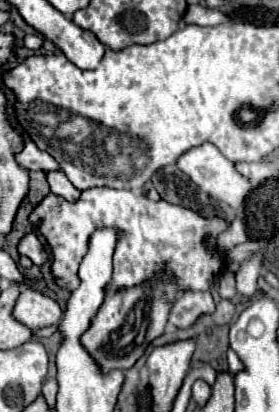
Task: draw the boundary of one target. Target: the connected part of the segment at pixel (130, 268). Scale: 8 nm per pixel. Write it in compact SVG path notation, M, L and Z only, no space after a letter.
M106 186L82 190L76 202L66 202L50 192L30 212L30 224L40 230L50 246L50 276L68 292L80 284L78 266L88 252L90 236L100 228L118 230L112 258L114 274L104 288L106 292L126 290L148 280L172 282L178 290L210 290L216 276L224 270L226 258L226 250L220 250L216 240L230 226L222 216L204 218L190 208L166 200L148 200L142 192Z

